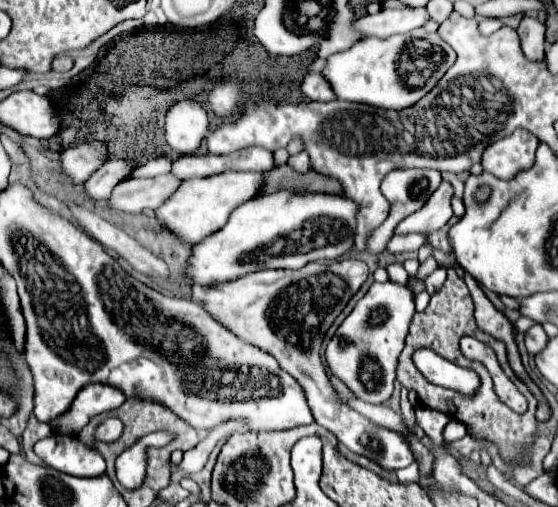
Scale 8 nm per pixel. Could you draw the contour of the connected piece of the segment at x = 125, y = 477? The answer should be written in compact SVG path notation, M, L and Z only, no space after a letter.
M152 432L124 450L116 458L116 478L128 490L136 490L144 484L146 464L148 464L148 448L161 448L174 440L170 432Z

